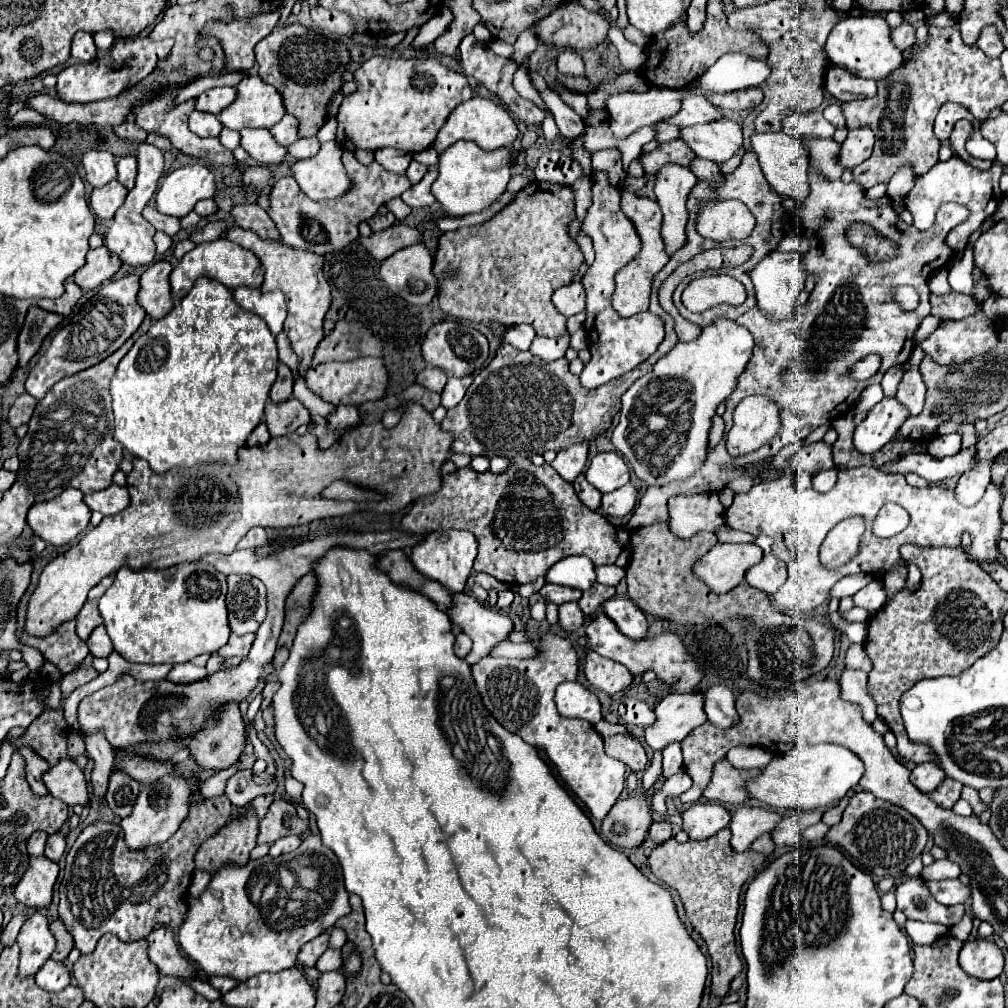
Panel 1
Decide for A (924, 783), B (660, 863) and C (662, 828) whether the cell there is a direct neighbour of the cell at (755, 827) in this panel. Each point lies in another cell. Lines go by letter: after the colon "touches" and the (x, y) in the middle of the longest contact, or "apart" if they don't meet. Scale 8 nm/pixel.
A: apart
B: touches (731, 844)
C: apart

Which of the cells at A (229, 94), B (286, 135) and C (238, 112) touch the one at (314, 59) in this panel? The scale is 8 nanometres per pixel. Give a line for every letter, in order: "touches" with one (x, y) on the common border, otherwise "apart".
A: apart
B: touches (298, 122)
C: touches (273, 87)

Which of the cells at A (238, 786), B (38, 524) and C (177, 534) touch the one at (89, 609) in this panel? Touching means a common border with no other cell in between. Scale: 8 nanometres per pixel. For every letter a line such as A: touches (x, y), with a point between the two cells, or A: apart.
A: apart
B: apart
C: touches (89, 592)

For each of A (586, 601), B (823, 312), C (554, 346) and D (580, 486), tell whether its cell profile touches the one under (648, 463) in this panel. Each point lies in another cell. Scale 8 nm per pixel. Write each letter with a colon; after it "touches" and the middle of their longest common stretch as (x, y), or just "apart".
A: apart
B: touches (750, 357)
C: apart
D: apart

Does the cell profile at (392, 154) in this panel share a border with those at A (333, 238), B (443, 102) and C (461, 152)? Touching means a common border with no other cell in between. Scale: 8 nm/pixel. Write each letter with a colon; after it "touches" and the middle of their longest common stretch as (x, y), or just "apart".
A: touches (387, 170)
B: touches (395, 149)
C: apart

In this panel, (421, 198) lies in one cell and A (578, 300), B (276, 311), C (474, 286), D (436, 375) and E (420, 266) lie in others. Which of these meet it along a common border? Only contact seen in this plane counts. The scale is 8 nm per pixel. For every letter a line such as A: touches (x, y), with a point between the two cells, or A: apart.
A: apart
B: apart
C: apart
D: apart
E: apart

